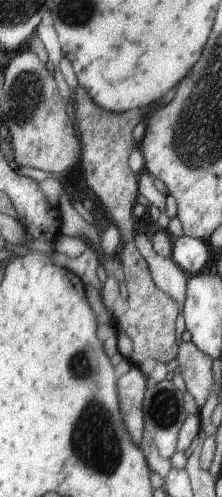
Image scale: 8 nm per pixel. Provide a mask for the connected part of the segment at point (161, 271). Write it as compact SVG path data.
M137 232L135 241L140 252L143 252L144 260L148 261L151 280L162 292L170 295L181 309L185 299L185 284L188 274L170 256L158 256L152 248L151 240L144 233Z

